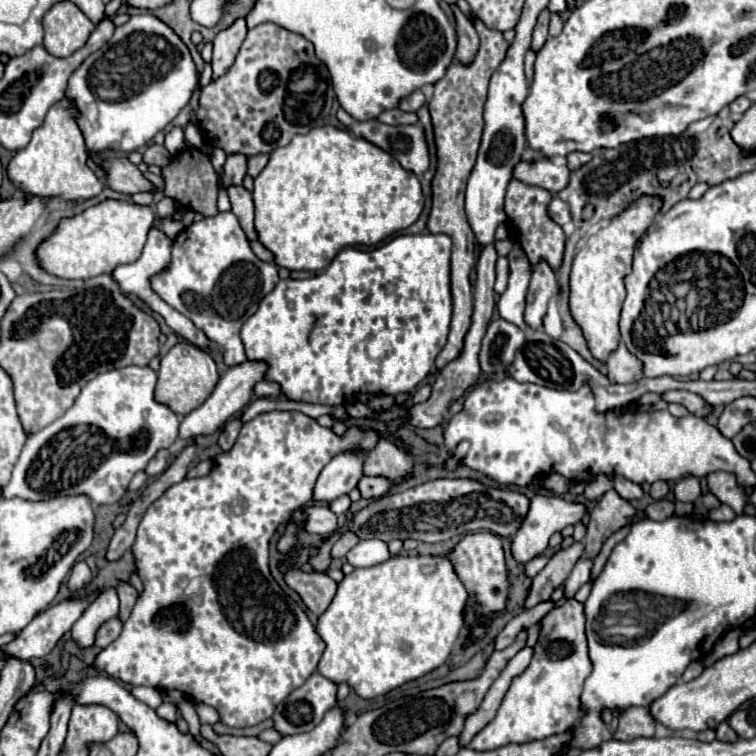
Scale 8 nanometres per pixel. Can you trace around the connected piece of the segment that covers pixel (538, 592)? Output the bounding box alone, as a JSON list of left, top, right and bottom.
[526,542,584,604]

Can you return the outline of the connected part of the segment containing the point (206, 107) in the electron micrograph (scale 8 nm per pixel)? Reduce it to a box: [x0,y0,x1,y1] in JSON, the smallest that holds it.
[196,22,334,156]

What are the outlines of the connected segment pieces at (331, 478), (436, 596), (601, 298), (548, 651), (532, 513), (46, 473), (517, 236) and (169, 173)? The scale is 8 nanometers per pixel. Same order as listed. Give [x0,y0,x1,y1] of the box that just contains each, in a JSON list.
[[312,452,364,504],[316,556,468,700],[570,196,664,360],[470,598,592,752],[512,494,586,564],[2,366,178,504],[504,178,566,272],[162,148,218,216]]

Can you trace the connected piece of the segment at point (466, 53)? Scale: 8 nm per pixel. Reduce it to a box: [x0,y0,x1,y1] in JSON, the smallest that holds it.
[452,6,480,64]

